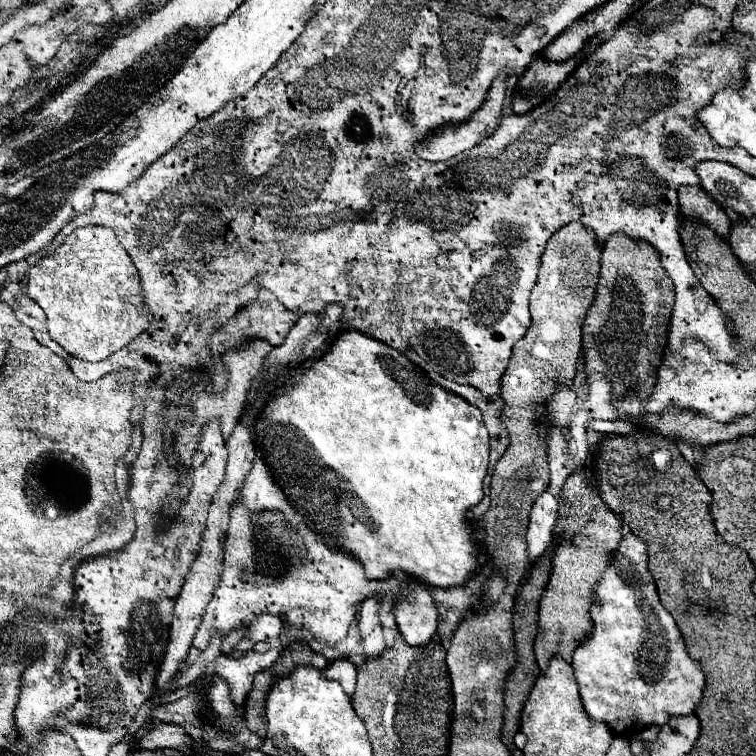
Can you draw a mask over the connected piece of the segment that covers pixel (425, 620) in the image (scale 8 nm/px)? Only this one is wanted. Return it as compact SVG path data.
M422 583L404 589L394 609L398 631L410 647L430 647L436 637L438 611L430 591Z

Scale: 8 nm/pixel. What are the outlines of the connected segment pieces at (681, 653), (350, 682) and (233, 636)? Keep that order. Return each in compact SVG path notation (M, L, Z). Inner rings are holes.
M626 533L618 549L610 555L610 563L604 567L592 595L590 615L594 631L586 643L576 649L572 667L584 711L592 723L604 723L616 735L634 737L646 727L664 725L672 715L692 715L694 707L702 699L704 673L700 665L688 657L672 615L660 603L654 577L648 571L646 545L634 533Z
M338 659L338 661L330 663L324 669L324 675L326 675L326 679L338 681L348 697L354 695L354 689L356 689L356 667L354 667L354 663L350 659Z
M239 627L236 631L232 631L232 633L228 634L221 645L222 654L226 654L227 652L231 653L238 640L244 637L247 630L248 628L246 627Z

